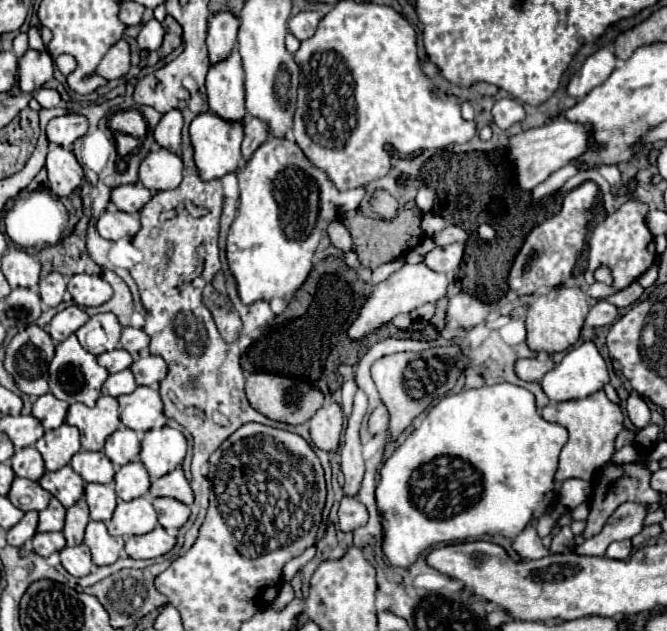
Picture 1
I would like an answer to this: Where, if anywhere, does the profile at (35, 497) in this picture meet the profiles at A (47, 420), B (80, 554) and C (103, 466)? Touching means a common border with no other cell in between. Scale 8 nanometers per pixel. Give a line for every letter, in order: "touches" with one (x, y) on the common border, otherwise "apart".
A: apart
B: apart
C: apart

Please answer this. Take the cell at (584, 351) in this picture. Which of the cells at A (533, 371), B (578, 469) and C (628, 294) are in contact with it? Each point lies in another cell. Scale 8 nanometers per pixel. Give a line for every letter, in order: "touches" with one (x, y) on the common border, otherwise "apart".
A: touches (547, 372)
B: touches (577, 398)
C: apart

